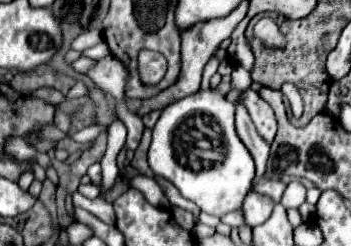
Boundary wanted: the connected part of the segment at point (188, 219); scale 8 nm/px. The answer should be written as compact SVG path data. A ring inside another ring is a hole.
M173 206L173 208L171 208L171 212L173 212L175 222L177 222L183 230L191 230L191 228L195 226L195 216L193 216L191 212L181 210L181 208L177 208L177 206Z

